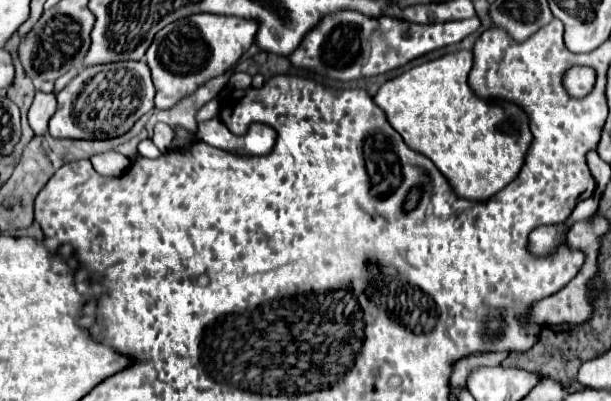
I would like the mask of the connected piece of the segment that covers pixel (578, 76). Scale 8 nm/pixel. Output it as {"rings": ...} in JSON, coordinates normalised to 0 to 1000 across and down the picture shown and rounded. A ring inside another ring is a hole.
{"rings":[[[938,162],[938,172],[925,177],[925,227],[935,242],[957,242],[964,222],[971,222],[974,182],[961,162]]]}

